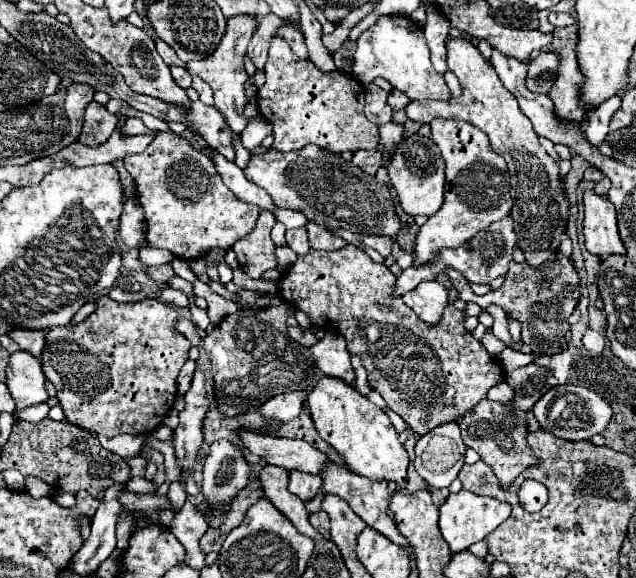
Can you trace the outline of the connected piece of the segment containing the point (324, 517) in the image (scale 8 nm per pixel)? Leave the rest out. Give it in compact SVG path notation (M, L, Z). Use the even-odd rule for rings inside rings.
M318 510L314 514L310 514L310 524L314 528L318 528L318 532L324 536L324 538L330 538L330 518L324 510Z

